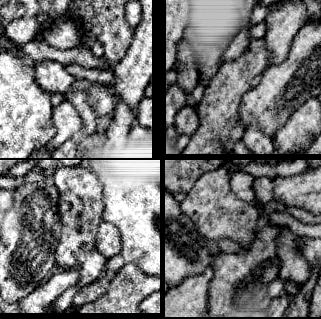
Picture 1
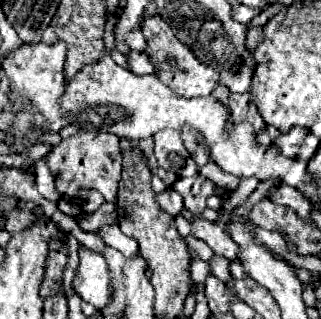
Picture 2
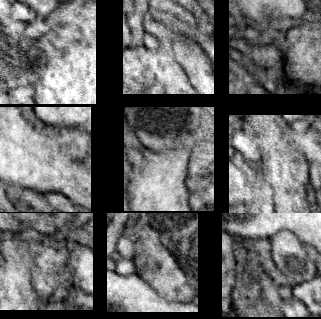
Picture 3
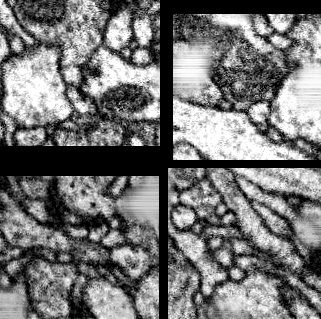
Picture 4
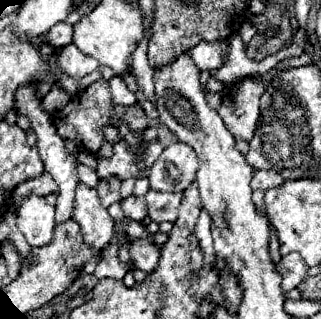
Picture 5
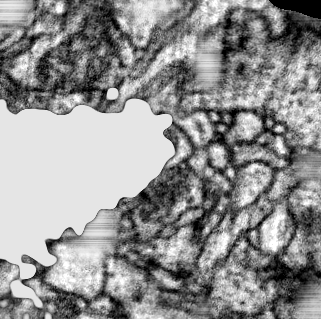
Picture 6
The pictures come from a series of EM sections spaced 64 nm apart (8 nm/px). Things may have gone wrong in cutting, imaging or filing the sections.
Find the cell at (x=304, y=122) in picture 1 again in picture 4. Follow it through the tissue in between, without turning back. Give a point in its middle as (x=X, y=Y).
(x=111, y=306)

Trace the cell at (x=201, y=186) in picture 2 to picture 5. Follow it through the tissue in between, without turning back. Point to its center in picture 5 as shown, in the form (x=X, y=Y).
(x=162, y=207)

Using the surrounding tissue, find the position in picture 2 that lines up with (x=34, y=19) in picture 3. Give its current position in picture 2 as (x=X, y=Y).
(x=259, y=21)

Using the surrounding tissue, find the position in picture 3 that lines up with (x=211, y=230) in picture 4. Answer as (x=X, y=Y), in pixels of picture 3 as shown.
(x=320, y=125)

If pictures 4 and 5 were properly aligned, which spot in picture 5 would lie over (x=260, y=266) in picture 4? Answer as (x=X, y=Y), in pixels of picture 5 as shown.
(x=153, y=294)

